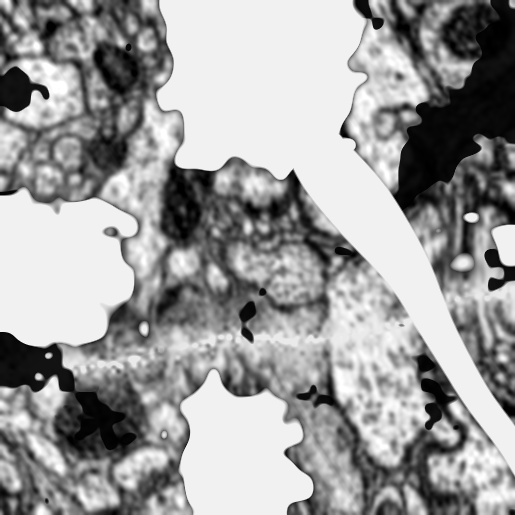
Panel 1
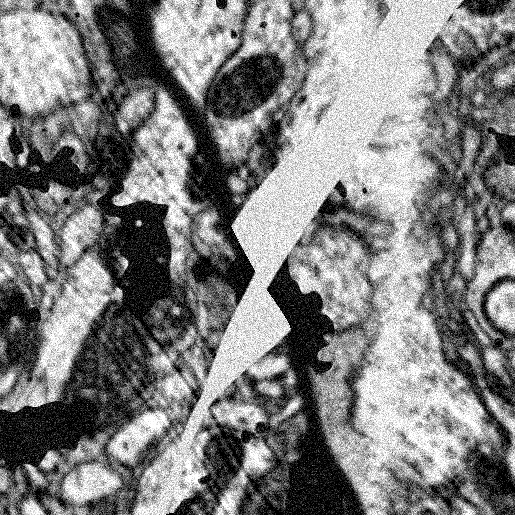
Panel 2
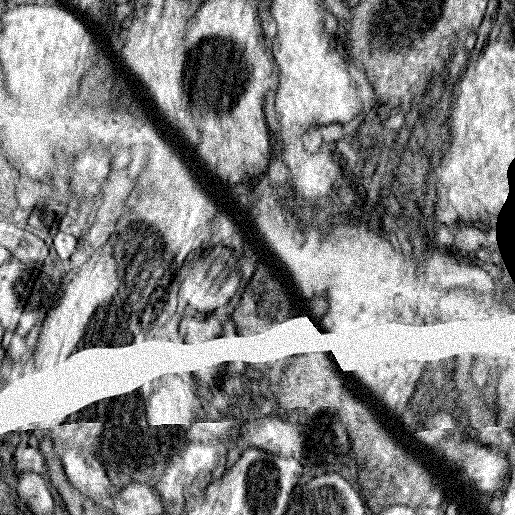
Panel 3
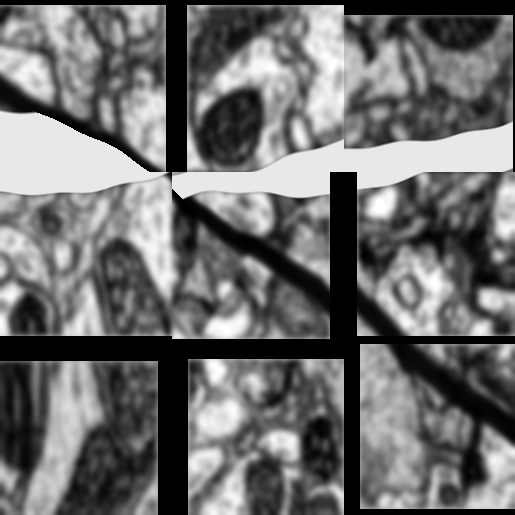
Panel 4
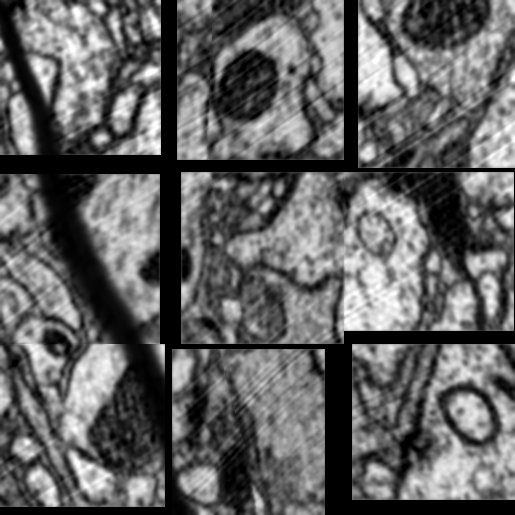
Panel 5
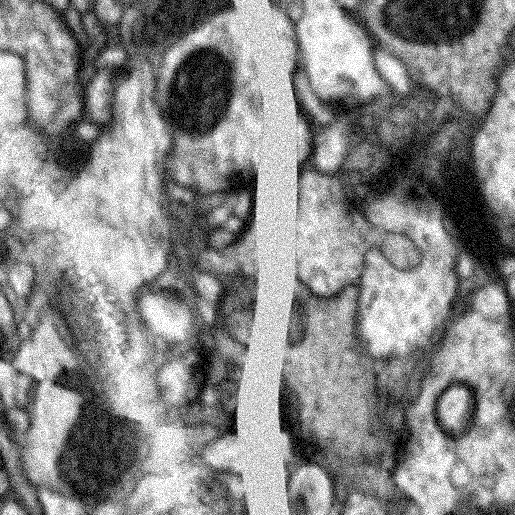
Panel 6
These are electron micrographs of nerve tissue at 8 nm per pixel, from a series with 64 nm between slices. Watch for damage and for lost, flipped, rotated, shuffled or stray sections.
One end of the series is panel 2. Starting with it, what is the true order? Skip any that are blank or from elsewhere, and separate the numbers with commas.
2, 1, 3, 4, 5, 6

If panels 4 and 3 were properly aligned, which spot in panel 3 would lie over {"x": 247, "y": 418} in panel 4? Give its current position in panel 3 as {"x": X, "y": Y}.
{"x": 200, "y": 411}

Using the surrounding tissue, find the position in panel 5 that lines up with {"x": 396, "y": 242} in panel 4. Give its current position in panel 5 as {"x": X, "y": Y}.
{"x": 365, "y": 183}

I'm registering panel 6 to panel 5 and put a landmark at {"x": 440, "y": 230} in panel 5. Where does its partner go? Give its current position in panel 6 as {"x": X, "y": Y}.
{"x": 470, "y": 241}

